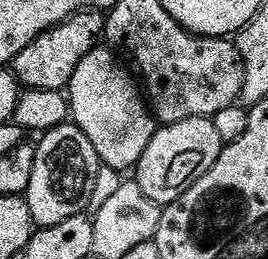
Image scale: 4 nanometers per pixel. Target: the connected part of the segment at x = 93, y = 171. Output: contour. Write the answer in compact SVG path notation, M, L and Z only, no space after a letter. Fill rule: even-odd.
M74 123L59 125L49 133L43 134L36 145L34 172L30 174L30 187L26 194L33 226L36 229L45 229L54 227L54 223L62 223L71 217L81 216L91 203L94 183L97 182L100 167L101 163L94 151L94 143L90 143L90 139L86 139L84 132Z

